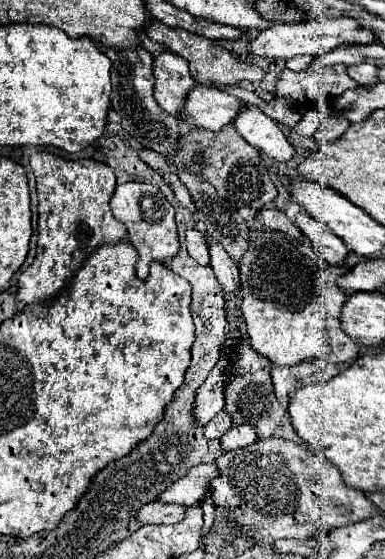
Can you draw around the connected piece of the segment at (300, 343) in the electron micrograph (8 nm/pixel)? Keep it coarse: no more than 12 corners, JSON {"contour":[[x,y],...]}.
{"contour":[[251,230],[239,262],[251,348],[279,366],[325,358],[317,266]]}

